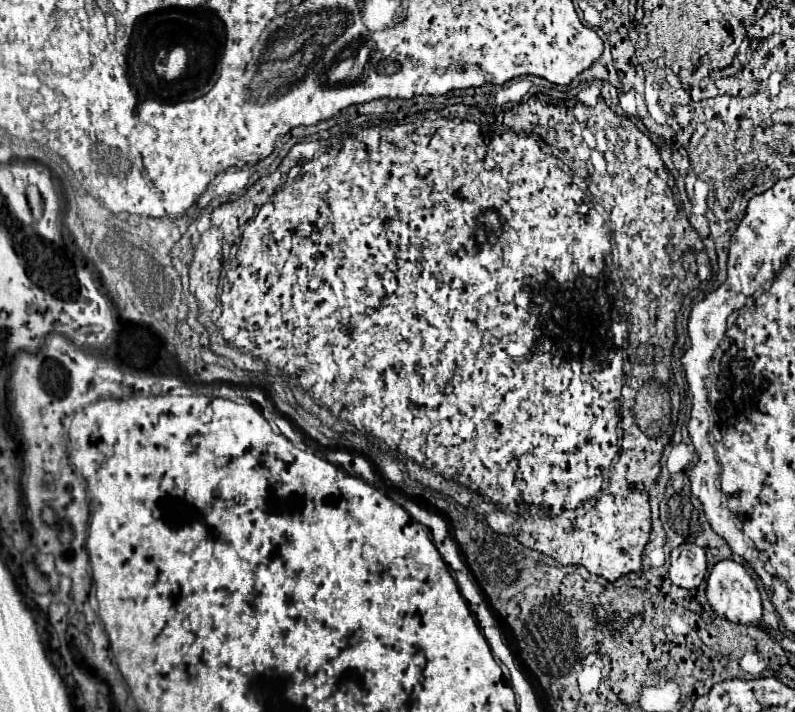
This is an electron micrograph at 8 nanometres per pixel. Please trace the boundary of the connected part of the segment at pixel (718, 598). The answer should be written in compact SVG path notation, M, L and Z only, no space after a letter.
M722 560L718 562L708 576L708 586L706 586L706 598L712 606L712 610L730 620L730 622L738 622L738 624L754 624L754 626L762 626L762 600L760 600L760 592L756 588L754 578L746 572L746 568L734 560Z

